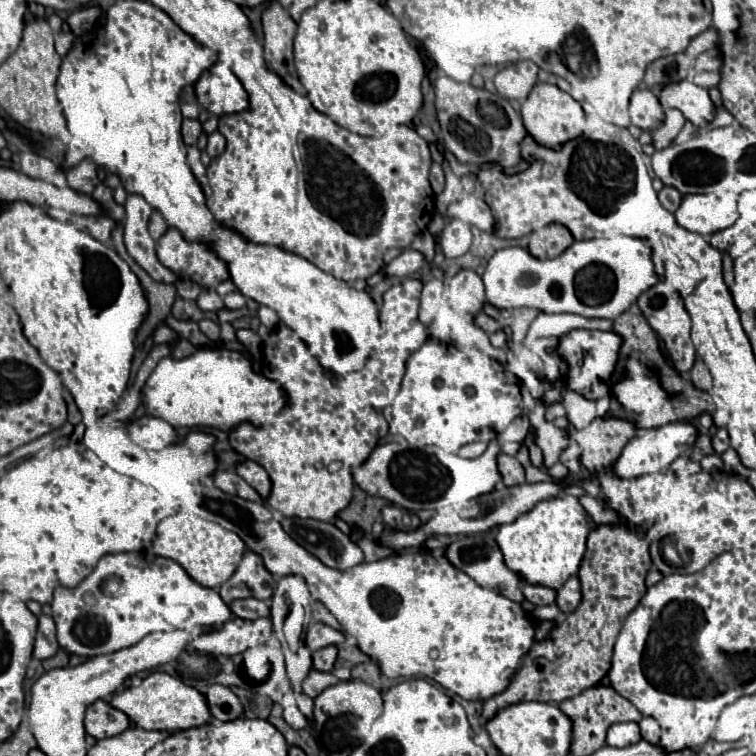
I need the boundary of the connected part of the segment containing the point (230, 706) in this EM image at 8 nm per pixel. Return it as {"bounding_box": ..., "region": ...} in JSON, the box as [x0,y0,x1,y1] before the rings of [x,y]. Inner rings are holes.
{"bounding_box":[206,685,244,721],"region":[[[210,685],[210,689],[206,691],[206,699],[210,705],[212,717],[218,721],[234,721],[234,719],[242,717],[242,713],[244,713],[242,701],[234,695],[234,691],[230,687]]]}

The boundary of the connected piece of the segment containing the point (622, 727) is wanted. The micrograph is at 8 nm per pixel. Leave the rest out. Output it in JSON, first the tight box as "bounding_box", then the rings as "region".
{"bounding_box":[606,723,640,747],"region":[[[616,723],[608,729],[608,737],[606,737],[606,745],[610,747],[628,747],[638,743],[640,737],[640,729],[636,723]]]}

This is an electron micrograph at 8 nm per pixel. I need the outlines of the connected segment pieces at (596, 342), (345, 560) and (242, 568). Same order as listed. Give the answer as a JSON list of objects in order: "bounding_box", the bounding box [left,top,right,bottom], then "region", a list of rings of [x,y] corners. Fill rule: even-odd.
[{"bounding_box":[558,329,622,393],"region":[[[574,329],[560,339],[558,353],[568,361],[568,389],[576,393],[590,391],[596,379],[610,379],[618,361],[618,349],[622,339],[612,331],[588,331],[588,329]]]},{"bounding_box":[282,519,364,571],"region":[[[282,519],[282,527],[296,543],[332,569],[346,571],[364,561],[358,543],[330,521]]]},{"bounding_box":[218,551,274,603],"region":[[[252,551],[244,553],[242,563],[238,565],[236,573],[218,589],[222,599],[226,603],[232,603],[236,599],[256,597],[256,599],[270,599],[274,591],[274,577],[262,567],[262,559],[254,555]]]}]

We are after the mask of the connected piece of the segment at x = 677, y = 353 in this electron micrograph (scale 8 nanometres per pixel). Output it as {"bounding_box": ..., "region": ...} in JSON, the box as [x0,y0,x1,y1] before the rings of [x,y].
{"bounding_box":[638,281,696,373],"region":[[[664,281],[656,283],[654,287],[650,287],[648,291],[644,291],[640,297],[638,297],[638,307],[642,311],[642,315],[646,317],[646,321],[650,323],[650,327],[660,335],[660,339],[664,341],[672,361],[674,361],[674,367],[680,371],[680,373],[686,373],[688,369],[692,369],[694,361],[696,359],[695,347],[691,341],[691,318],[688,315],[688,311],[684,309],[684,303],[682,299],[678,297],[678,293],[666,285]]]}

